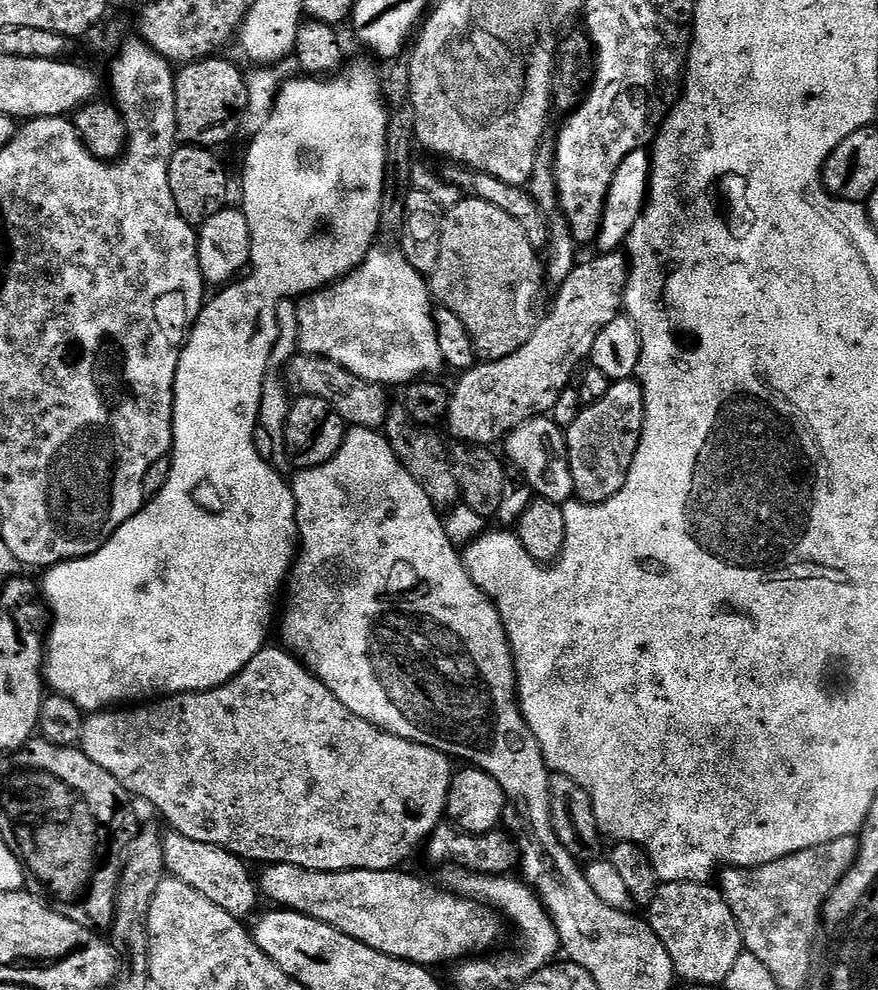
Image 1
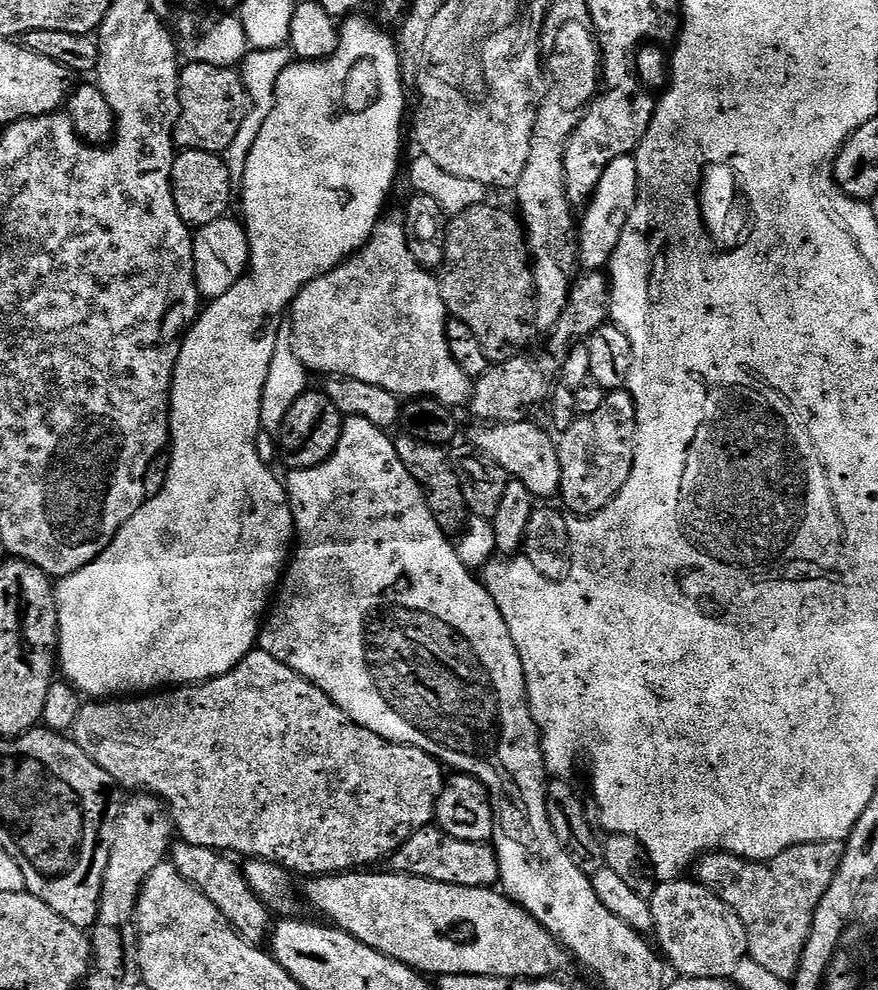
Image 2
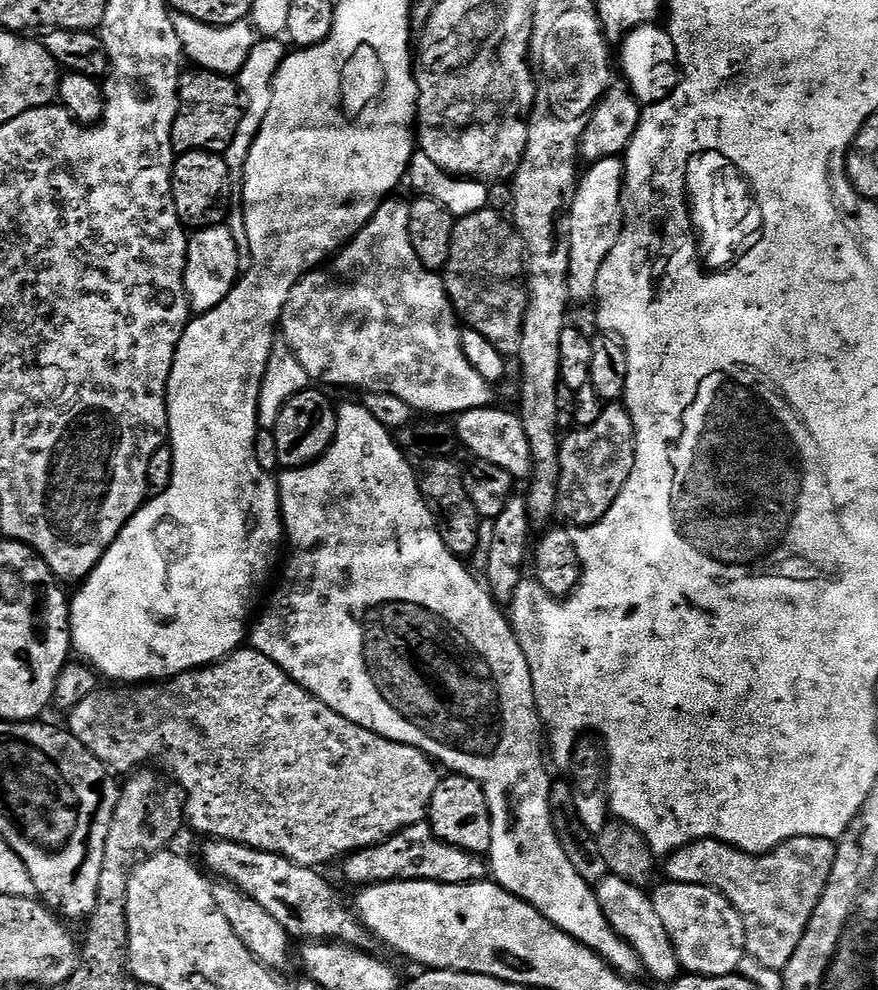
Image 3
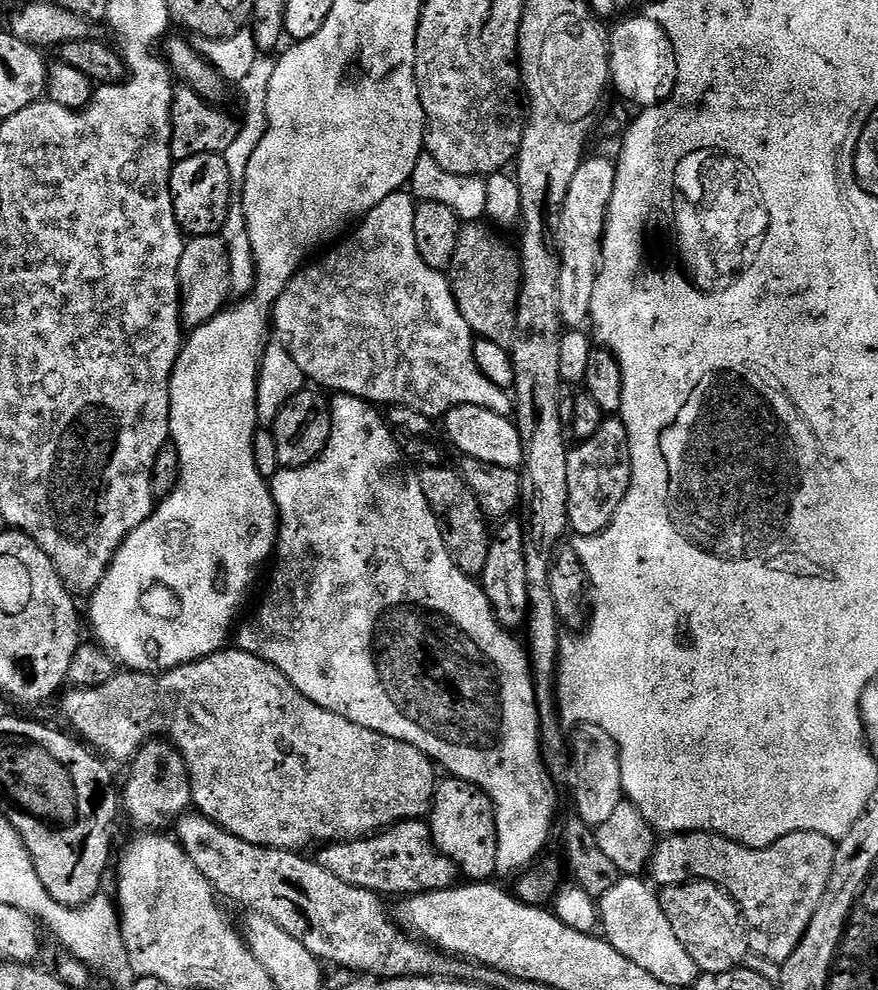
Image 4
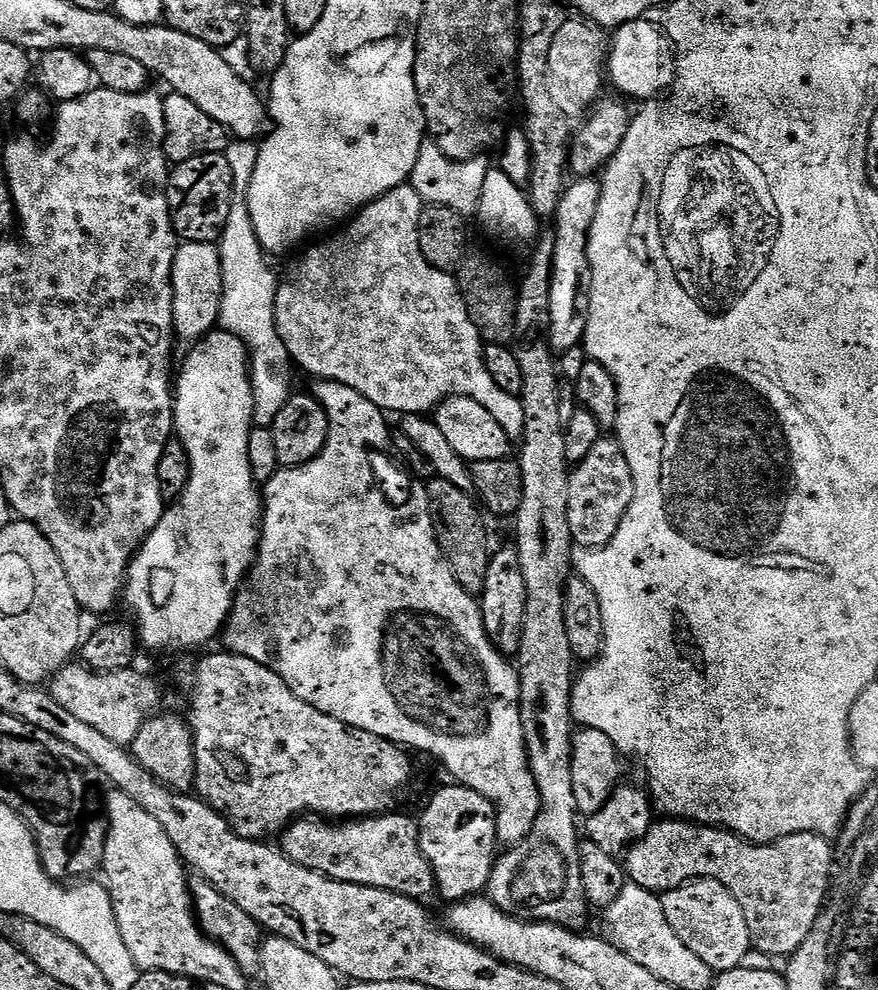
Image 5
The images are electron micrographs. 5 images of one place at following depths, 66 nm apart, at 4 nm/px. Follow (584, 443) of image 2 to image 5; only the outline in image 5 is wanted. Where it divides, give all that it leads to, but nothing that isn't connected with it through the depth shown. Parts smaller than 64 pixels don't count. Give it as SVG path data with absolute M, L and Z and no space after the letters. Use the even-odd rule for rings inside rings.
M602 438L568 473L568 521L577 549L606 548L634 499L634 478L619 440Z

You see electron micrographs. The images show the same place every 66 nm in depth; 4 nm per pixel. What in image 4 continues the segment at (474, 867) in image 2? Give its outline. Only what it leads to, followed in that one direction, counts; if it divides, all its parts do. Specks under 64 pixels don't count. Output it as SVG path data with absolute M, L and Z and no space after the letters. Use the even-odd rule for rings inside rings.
M423 819L403 820L401 824L394 824L390 828L383 829L379 834L364 836L361 840L350 840L325 844L315 853L314 859L334 878L342 878L350 886L358 886L362 890L375 892L381 898L396 896L395 898L407 898L417 896L423 892L437 892L453 887L458 880L458 869L455 862L447 860L436 848L432 841L432 829Z

